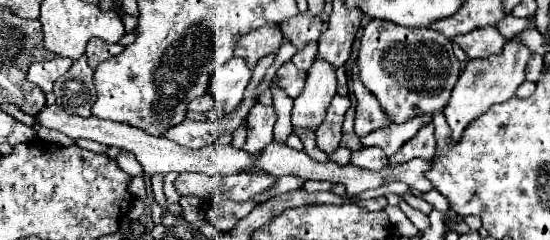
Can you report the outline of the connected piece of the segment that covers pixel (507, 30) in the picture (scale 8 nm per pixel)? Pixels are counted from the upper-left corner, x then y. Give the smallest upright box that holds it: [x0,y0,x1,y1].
[498,17,534,39]

